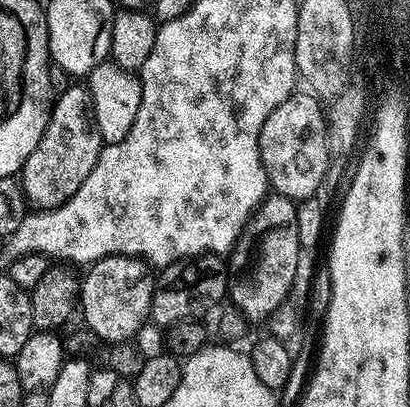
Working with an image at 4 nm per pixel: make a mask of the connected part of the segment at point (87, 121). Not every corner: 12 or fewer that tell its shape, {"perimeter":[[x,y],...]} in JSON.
{"perimeter":[[82,84],[54,98],[21,170],[39,211],[77,195],[105,144]]}

